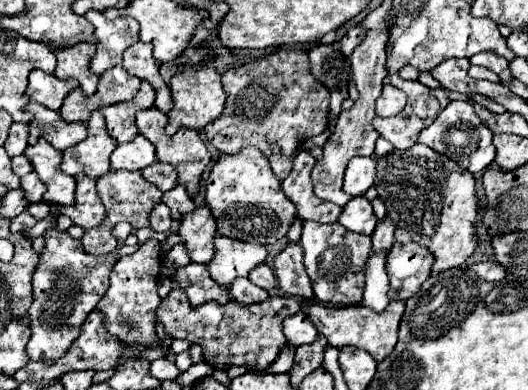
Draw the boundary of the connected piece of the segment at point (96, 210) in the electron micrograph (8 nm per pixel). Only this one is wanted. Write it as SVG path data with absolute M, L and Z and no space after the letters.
M84 173L76 177L76 205L60 207L60 211L82 229L92 229L100 225L108 215L96 193L96 181Z

